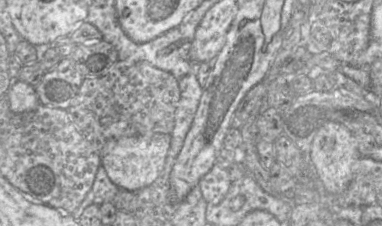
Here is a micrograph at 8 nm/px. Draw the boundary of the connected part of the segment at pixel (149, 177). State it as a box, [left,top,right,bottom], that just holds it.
[101,134,170,191]

